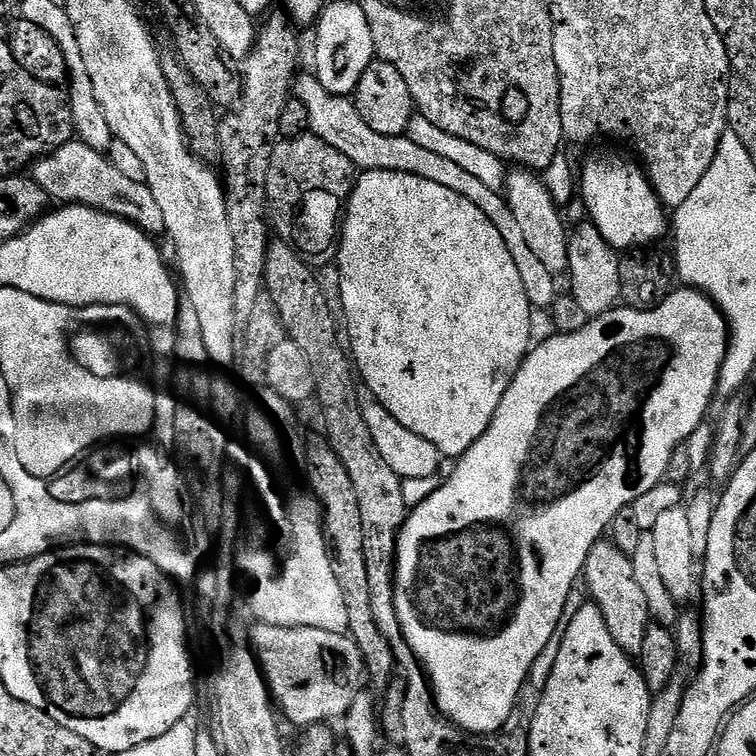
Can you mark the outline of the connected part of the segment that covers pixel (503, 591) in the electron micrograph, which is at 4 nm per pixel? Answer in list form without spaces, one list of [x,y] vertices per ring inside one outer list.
[[[680,286],[669,292],[656,308],[643,312],[637,308],[616,306],[601,316],[589,319],[582,330],[552,334],[549,340],[538,344],[524,357],[518,374],[510,382],[506,394],[502,394],[502,402],[498,402],[498,410],[482,438],[478,438],[478,442],[474,442],[474,446],[470,446],[470,450],[455,461],[452,477],[441,488],[434,489],[417,508],[415,505],[409,511],[396,547],[395,602],[406,642],[410,650],[414,650],[428,683],[432,685],[432,695],[440,713],[460,731],[472,732],[475,736],[499,733],[499,728],[511,718],[520,700],[520,691],[529,683],[528,675],[534,661],[542,650],[546,650],[546,642],[554,638],[554,630],[558,630],[562,610],[566,610],[566,598],[570,598],[577,587],[590,550],[594,550],[599,540],[605,539],[614,518],[623,508],[632,507],[634,501],[646,494],[646,490],[654,490],[654,486],[662,483],[674,448],[689,440],[694,430],[705,423],[707,416],[704,415],[712,404],[712,396],[717,395],[720,367],[726,358],[728,320],[706,293]]]

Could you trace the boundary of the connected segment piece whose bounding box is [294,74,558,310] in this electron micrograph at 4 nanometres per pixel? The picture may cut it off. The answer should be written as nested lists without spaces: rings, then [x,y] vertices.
[[[314,74],[303,76],[301,75],[295,81],[294,96],[302,102],[302,106],[306,106],[306,111],[310,113],[311,135],[322,138],[322,142],[327,142],[329,146],[334,146],[334,150],[346,154],[346,158],[350,158],[350,162],[356,165],[357,169],[370,172],[390,170],[414,174],[418,178],[426,178],[426,182],[438,182],[438,186],[446,186],[446,190],[454,190],[454,194],[462,194],[462,198],[474,202],[474,206],[478,206],[478,210],[482,210],[482,214],[490,218],[498,234],[502,234],[502,242],[506,242],[510,250],[510,258],[514,258],[514,267],[517,268],[518,275],[522,277],[522,287],[526,289],[526,298],[533,309],[551,309],[558,295],[557,273],[546,270],[543,262],[531,252],[518,218],[514,218],[514,210],[510,210],[508,197],[504,192],[490,190],[490,186],[486,186],[480,179],[471,176],[465,169],[459,168],[451,158],[442,158],[439,154],[416,145],[407,134],[383,136],[378,134],[378,130],[370,130],[370,126],[366,126],[362,114],[358,114],[355,103],[349,97],[330,94],[330,90],[326,90],[326,86],[322,86],[322,82]]]

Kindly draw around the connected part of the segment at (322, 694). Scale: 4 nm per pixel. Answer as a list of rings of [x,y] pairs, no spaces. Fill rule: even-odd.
[[[259,622],[253,625],[250,649],[267,680],[272,700],[276,701],[280,710],[282,708],[286,712],[287,718],[292,723],[297,724],[297,729],[306,729],[311,724],[328,724],[333,722],[332,720],[343,721],[348,715],[350,706],[354,706],[358,694],[366,688],[366,669],[362,650],[358,650],[352,637],[343,632],[318,630],[314,626],[287,628]]]

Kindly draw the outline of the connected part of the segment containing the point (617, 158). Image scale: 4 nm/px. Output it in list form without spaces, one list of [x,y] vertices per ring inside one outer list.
[[[596,152],[578,168],[578,196],[584,199],[587,219],[610,247],[617,250],[652,246],[648,244],[670,232],[670,216],[664,203],[656,197],[643,167],[632,160],[627,160],[620,152]]]

